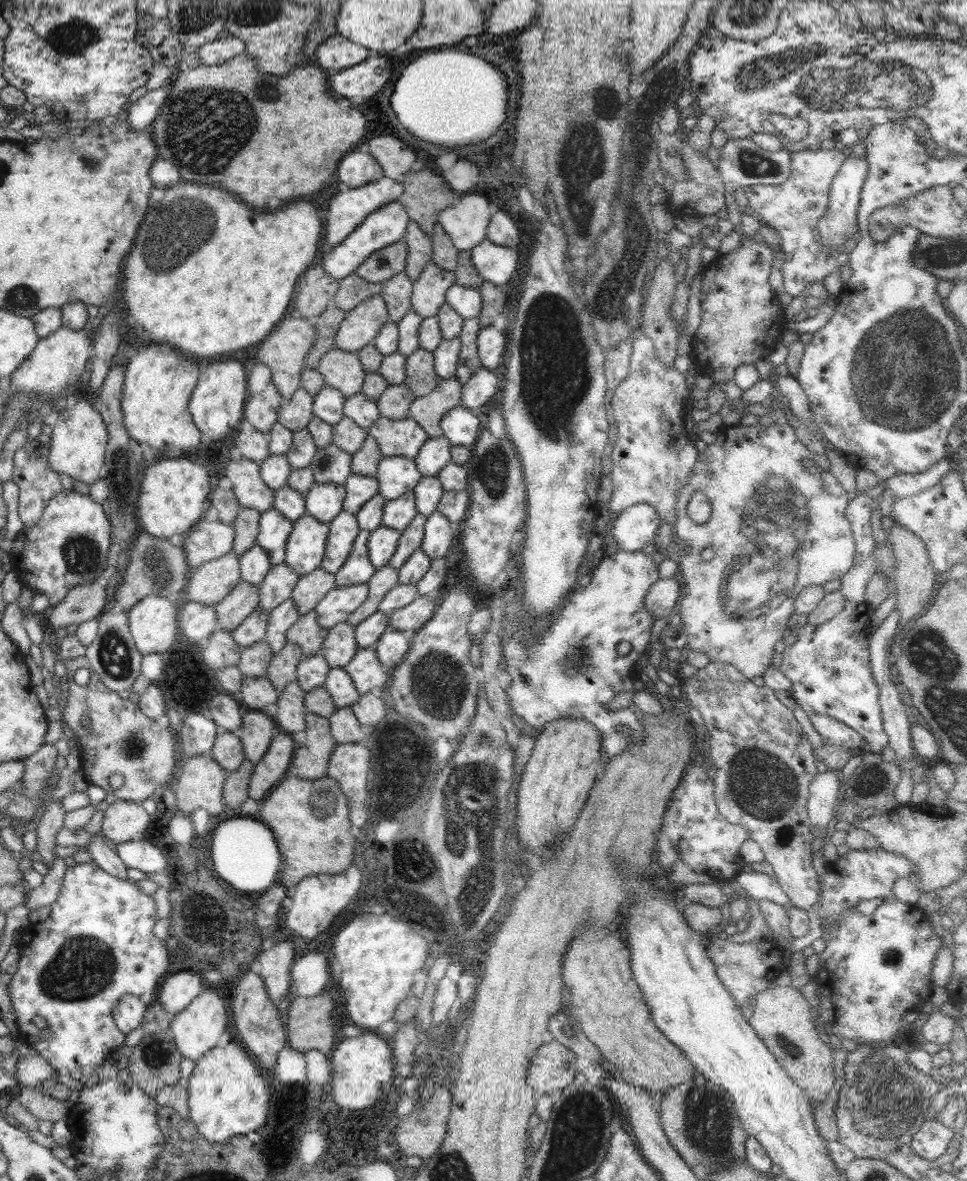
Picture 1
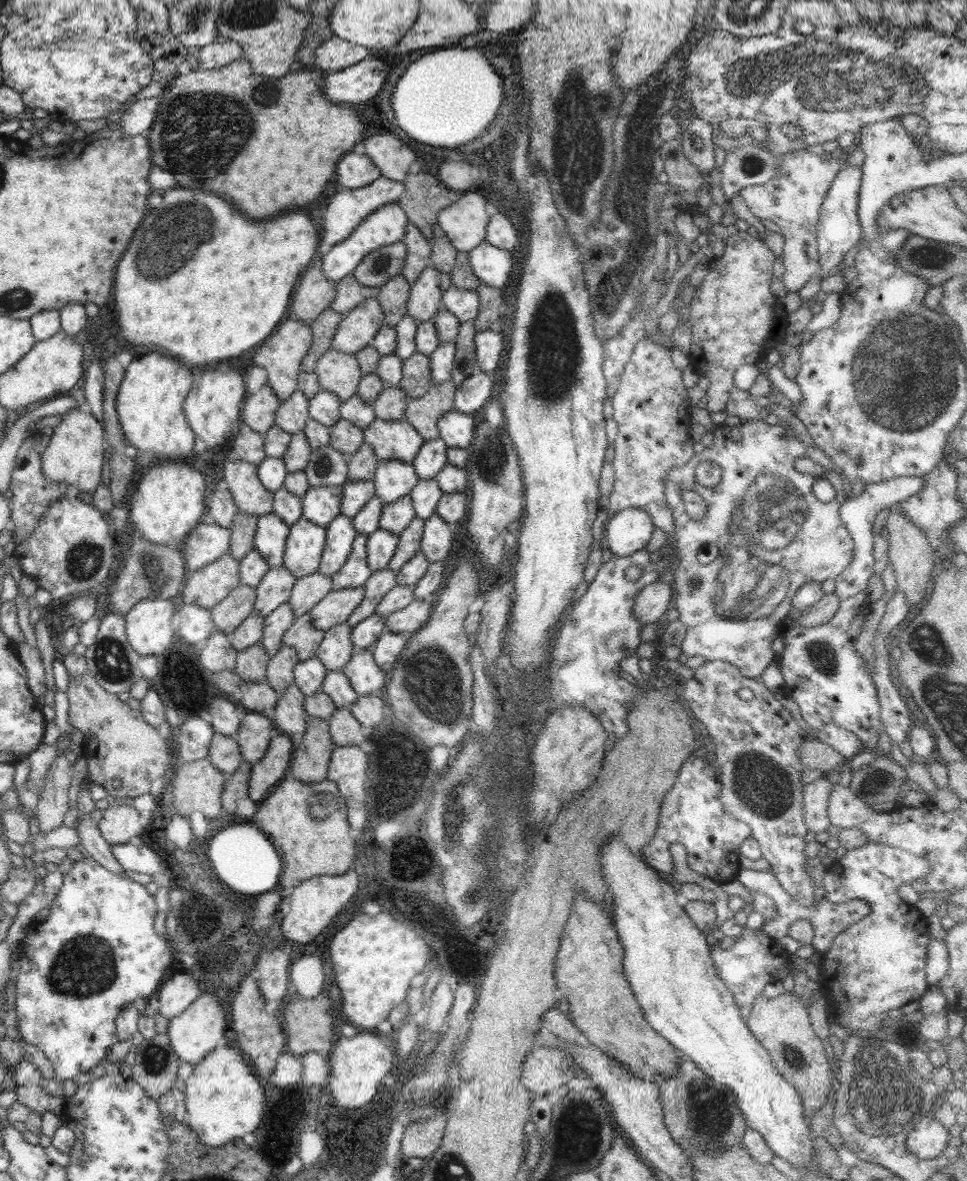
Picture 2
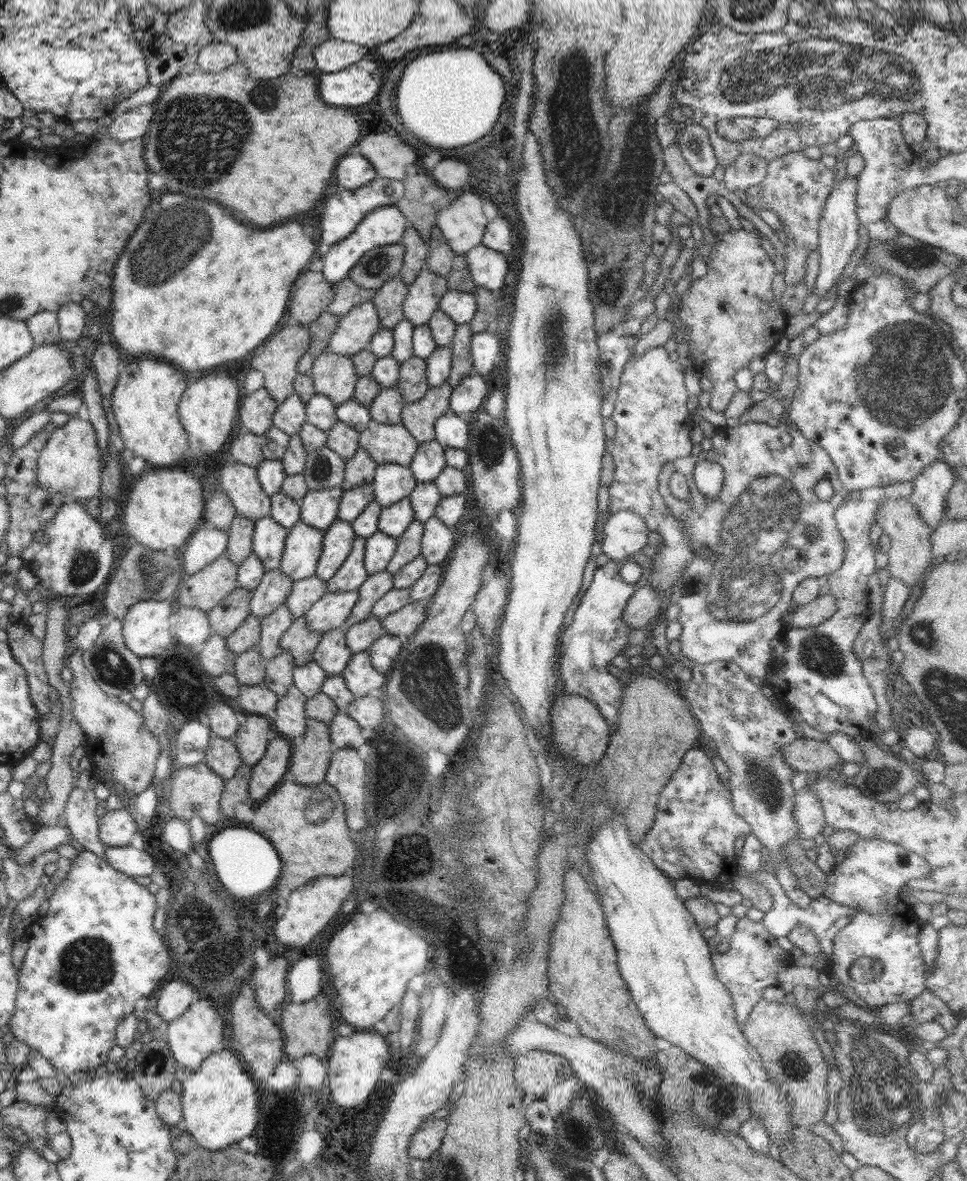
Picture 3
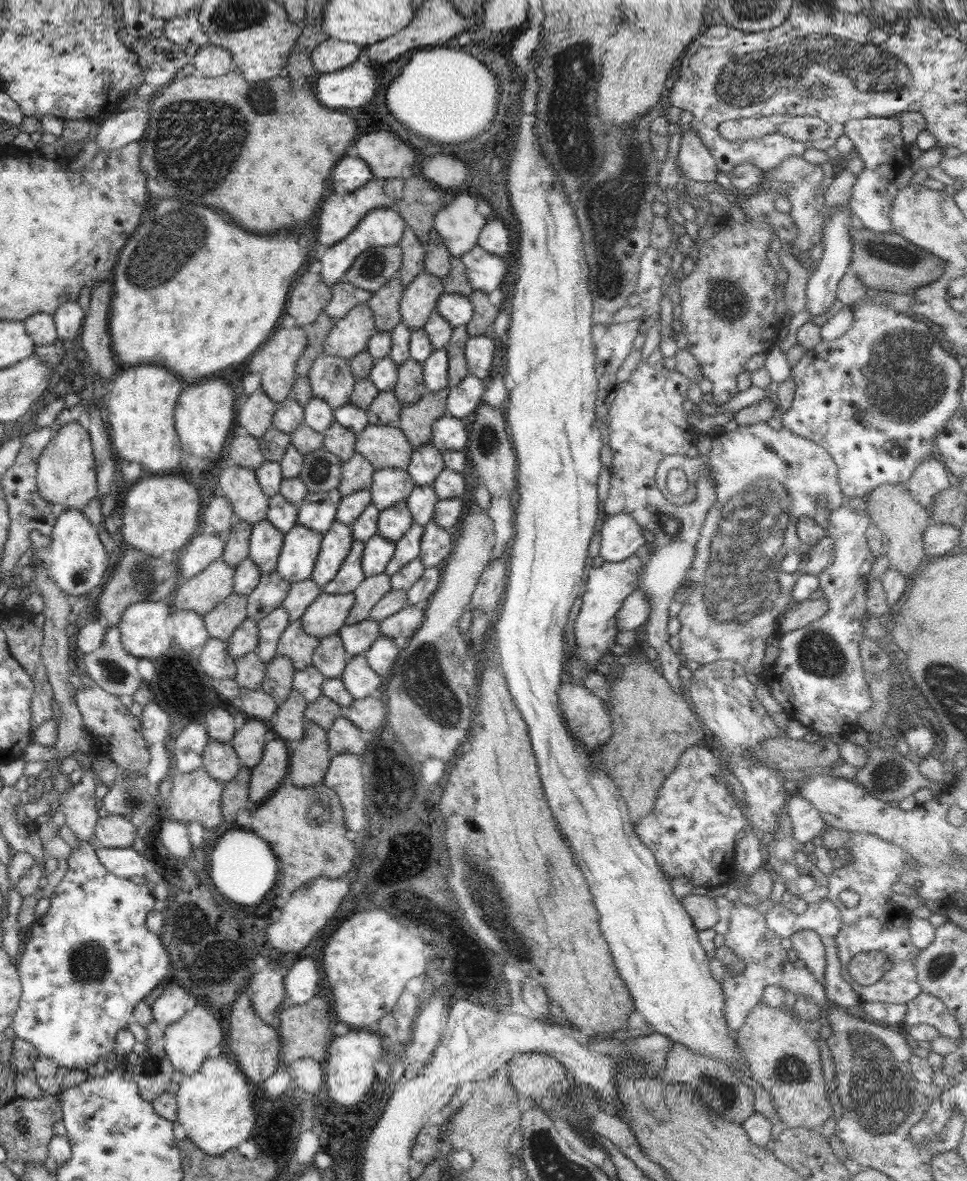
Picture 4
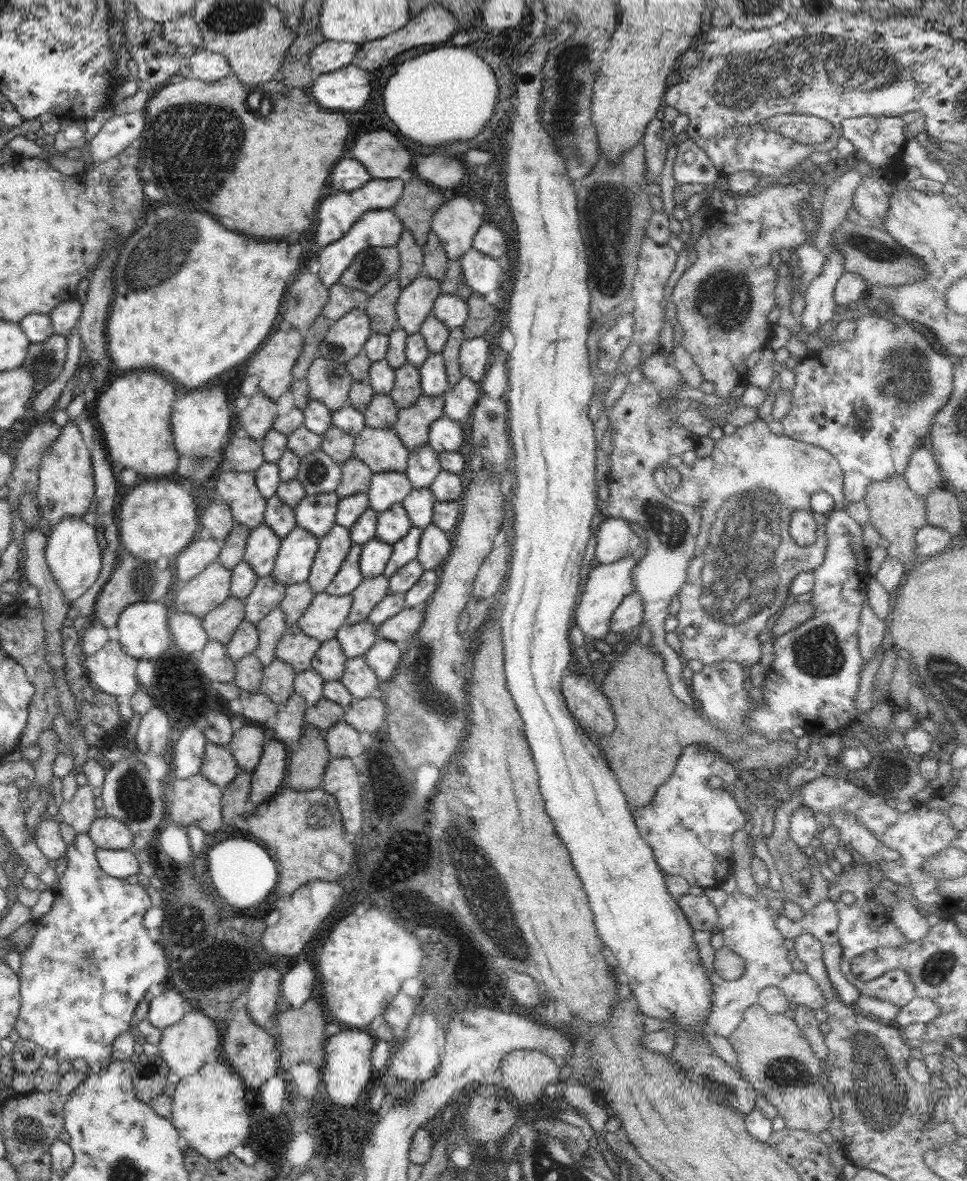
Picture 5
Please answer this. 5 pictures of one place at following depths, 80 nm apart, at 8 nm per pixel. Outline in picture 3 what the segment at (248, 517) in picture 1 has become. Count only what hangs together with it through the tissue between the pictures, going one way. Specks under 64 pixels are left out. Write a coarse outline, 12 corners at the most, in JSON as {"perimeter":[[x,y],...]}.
{"perimeter":[[237,514],[224,556],[238,565],[253,553],[254,520]]}

